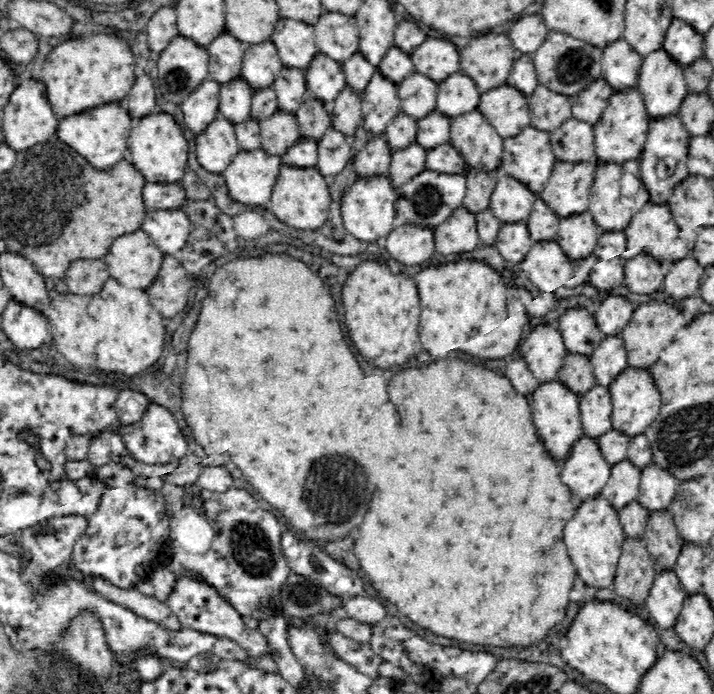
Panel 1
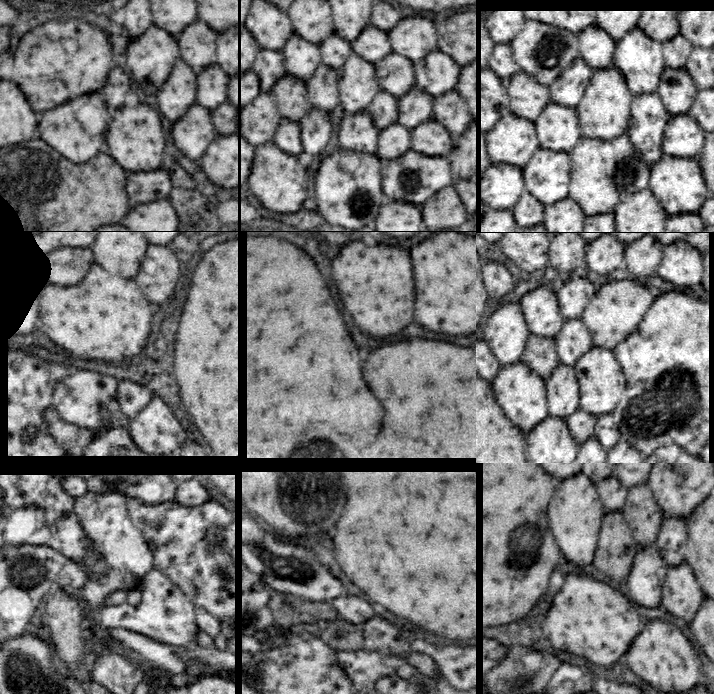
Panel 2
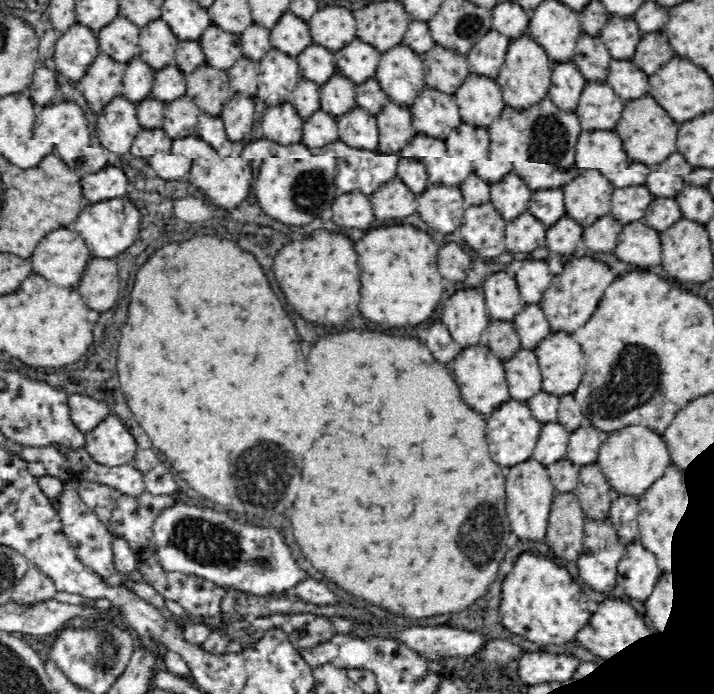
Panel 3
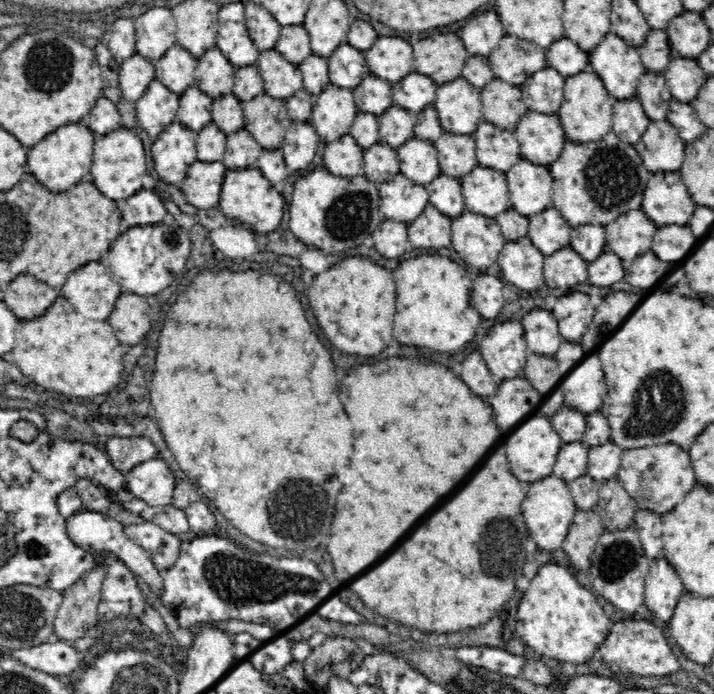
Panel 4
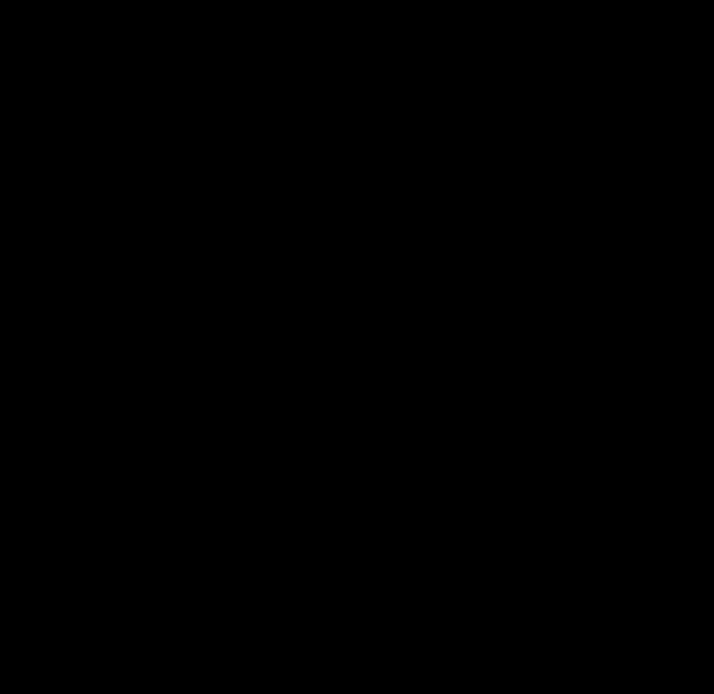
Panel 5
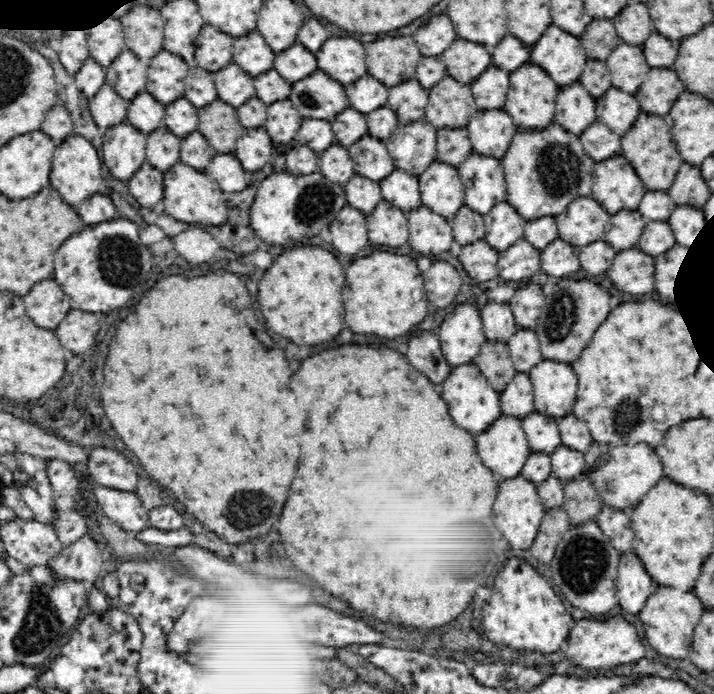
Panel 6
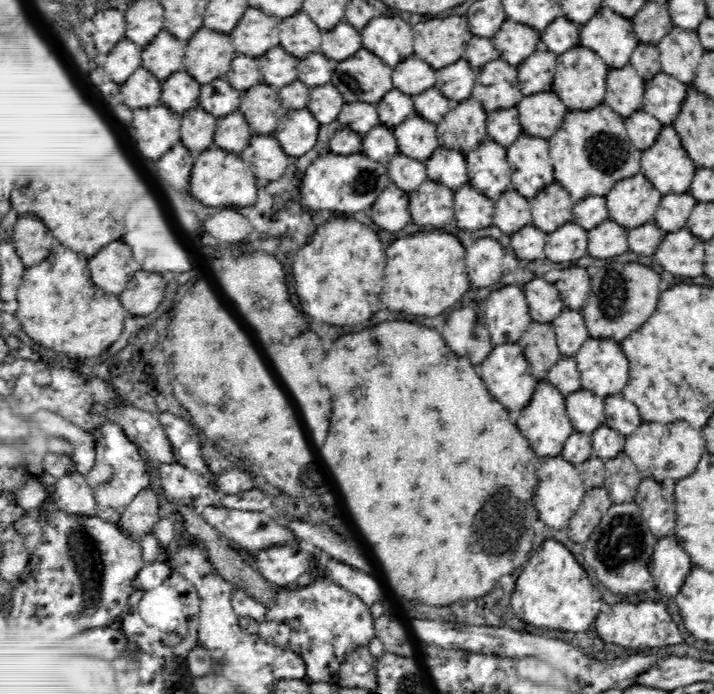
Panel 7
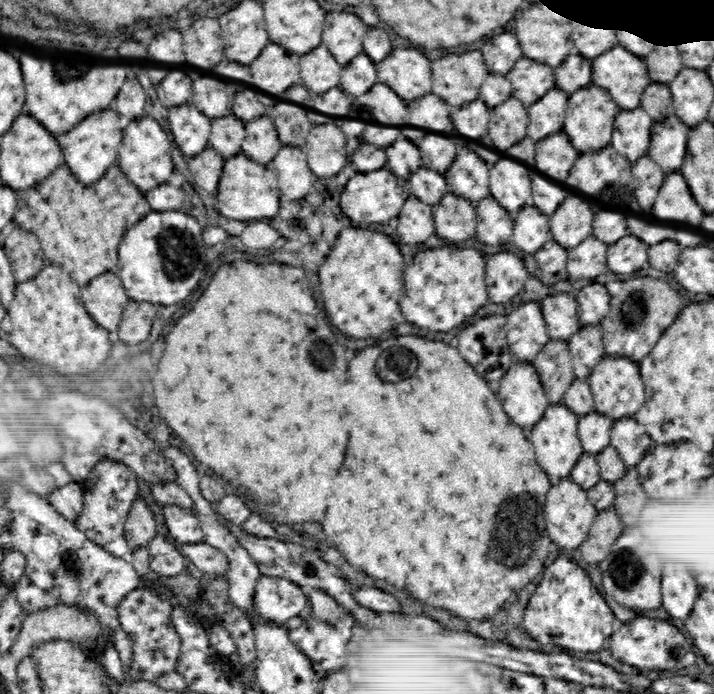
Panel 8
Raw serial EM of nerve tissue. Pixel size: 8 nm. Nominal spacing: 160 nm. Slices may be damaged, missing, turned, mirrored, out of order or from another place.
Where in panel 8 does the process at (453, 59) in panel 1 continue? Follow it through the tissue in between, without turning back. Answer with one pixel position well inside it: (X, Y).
(409, 73)

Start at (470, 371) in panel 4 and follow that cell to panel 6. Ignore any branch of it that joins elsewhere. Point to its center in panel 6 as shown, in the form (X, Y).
(425, 352)

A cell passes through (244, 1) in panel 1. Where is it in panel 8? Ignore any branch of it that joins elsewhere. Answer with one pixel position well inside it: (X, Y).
(205, 47)

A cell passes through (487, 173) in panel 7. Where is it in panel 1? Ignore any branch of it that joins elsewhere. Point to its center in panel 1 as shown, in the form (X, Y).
(511, 203)

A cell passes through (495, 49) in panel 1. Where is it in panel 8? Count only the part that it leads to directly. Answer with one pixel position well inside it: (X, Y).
(458, 81)

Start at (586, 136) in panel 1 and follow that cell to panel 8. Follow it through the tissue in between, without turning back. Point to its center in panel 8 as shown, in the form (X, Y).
(555, 158)

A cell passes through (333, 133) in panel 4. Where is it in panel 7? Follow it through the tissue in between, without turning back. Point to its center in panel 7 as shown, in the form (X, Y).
(326, 103)

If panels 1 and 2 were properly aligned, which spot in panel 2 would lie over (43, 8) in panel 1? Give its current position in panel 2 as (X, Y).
(15, 11)

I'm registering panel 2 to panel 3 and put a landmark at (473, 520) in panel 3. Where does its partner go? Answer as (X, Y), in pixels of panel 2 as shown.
(519, 524)

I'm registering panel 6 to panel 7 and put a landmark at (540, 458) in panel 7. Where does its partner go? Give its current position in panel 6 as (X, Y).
(498, 469)

